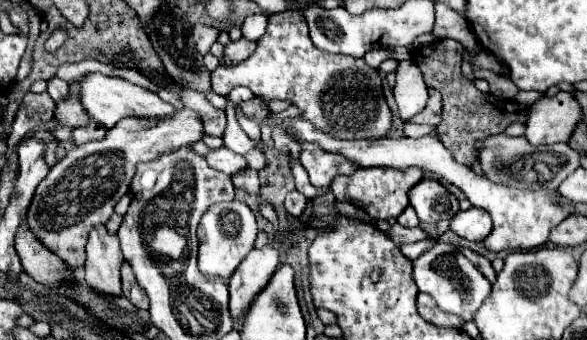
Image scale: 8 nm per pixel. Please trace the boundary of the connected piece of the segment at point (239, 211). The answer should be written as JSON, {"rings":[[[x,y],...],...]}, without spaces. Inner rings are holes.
{"rings":[[[228,201],[228,203],[216,203],[208,207],[204,213],[200,225],[198,225],[198,241],[200,241],[200,253],[198,253],[198,267],[206,275],[216,275],[228,279],[232,271],[240,265],[244,255],[254,247],[254,239],[258,233],[256,217],[252,209],[242,201]]]}

